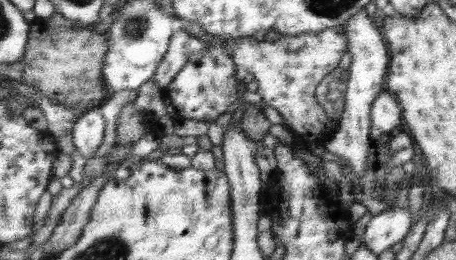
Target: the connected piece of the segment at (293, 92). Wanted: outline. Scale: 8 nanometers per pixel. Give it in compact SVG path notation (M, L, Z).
M343 26L333 27L329 30L319 31L319 33L305 33L301 35L281 35L277 41L258 41L250 37L241 37L241 39L227 39L225 48L229 52L229 56L234 59L237 67L244 67L249 76L259 83L258 93L263 102L271 105L279 111L279 115L283 117L283 123L289 130L295 131L295 136L305 139L305 143L315 143L321 145L323 141L331 139L331 135L339 129L339 119L329 119L327 113L317 105L315 99L315 89L321 83L321 79L339 65L339 59L345 55L347 51L347 36L343 31Z

